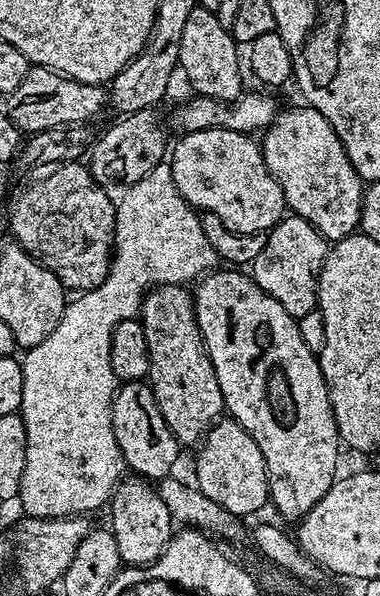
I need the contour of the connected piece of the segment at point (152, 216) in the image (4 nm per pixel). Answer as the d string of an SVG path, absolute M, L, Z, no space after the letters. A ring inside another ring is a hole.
M163 160L148 172L140 180L129 183L125 187L122 199L118 198L115 208L115 234L113 242L113 258L110 261L110 274L99 287L94 290L84 291L77 296L71 297L64 308L64 316L60 316L60 324L52 328L52 333L40 344L36 344L31 350L25 351L21 355L22 375L24 376L24 392L22 393L22 423L26 429L26 459L24 460L24 472L22 473L22 484L20 487L20 503L22 502L22 514L32 518L68 518L71 516L82 516L86 510L94 510L97 506L105 507L110 501L111 494L123 481L124 463L120 444L116 444L116 432L112 432L112 404L114 403L114 391L116 389L116 379L112 372L112 356L110 355L110 341L112 340L112 331L116 324L120 324L129 318L138 318L142 309L142 301L145 300L148 291L156 286L163 284L186 284L189 278L193 280L201 279L203 276L219 269L220 259L216 248L208 244L208 236L204 236L204 228L199 211L189 206L180 196L176 184L172 180L172 168L169 161Z

